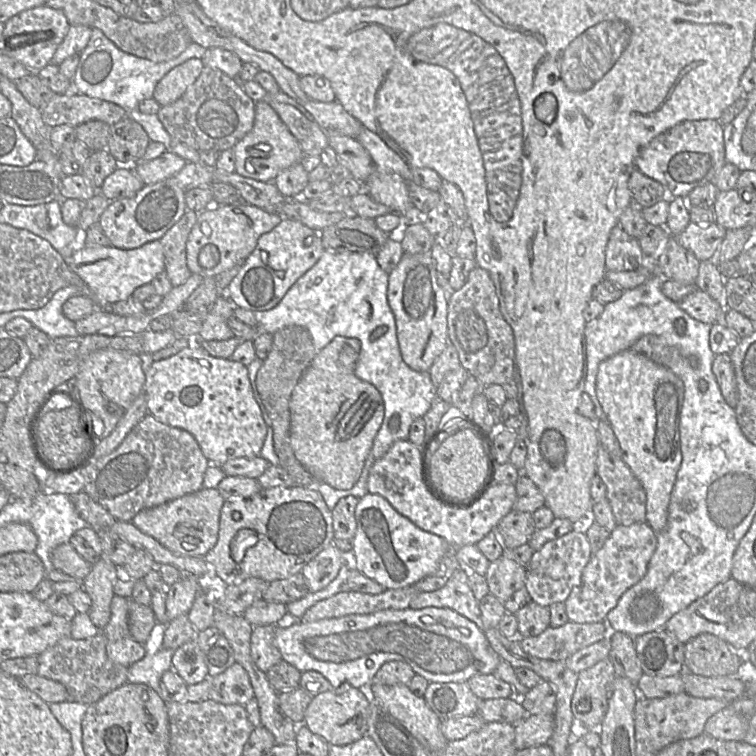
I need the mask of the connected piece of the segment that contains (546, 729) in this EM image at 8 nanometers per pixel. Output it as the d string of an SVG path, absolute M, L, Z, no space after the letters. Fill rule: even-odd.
M534 714L526 716L514 724L516 750L541 744L548 744L554 730L553 714Z

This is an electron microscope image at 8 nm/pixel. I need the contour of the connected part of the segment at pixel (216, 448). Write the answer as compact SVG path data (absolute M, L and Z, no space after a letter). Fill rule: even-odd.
M198 340L176 355L146 366L145 396L148 412L160 422L191 433L211 464L221 466L240 457L257 457L267 436L267 425L255 400L248 368L240 362L211 356Z

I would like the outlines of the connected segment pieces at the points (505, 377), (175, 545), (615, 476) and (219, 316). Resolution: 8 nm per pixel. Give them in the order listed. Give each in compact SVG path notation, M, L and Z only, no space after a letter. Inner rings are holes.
M476 266L467 282L457 291L448 292L448 337L461 365L483 385L502 385L514 378L515 340L505 321L495 284L485 269Z
M201 488L167 503L141 510L131 522L174 553L204 557L217 542L220 512L224 502L225 499L217 488Z
M599 446L596 459L596 474L606 486L609 501L617 525L646 522L646 492L639 480L621 457L615 457Z
M226 295L218 297L207 314L198 337L205 341L221 341L234 337L228 325L234 310L234 304Z

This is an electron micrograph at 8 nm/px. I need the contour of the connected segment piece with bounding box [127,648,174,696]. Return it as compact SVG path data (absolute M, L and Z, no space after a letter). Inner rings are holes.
M162 648L155 654L147 654L128 667L127 682L146 684L161 696L162 675L172 669L174 650Z

